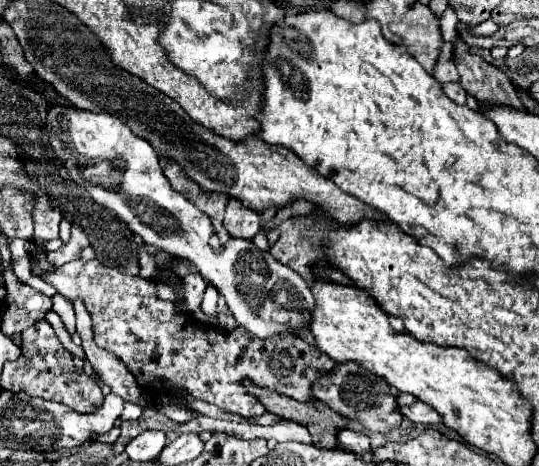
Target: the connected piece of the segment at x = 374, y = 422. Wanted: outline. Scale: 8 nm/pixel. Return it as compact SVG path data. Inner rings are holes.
M356 362L336 364L336 368L330 374L324 374L322 380L318 378L318 382L314 382L312 394L332 410L342 414L344 418L362 424L370 432L390 432L394 428L400 428L404 420L398 410L398 402L396 396L392 394L390 384L384 378L370 374L370 370L364 370Z

